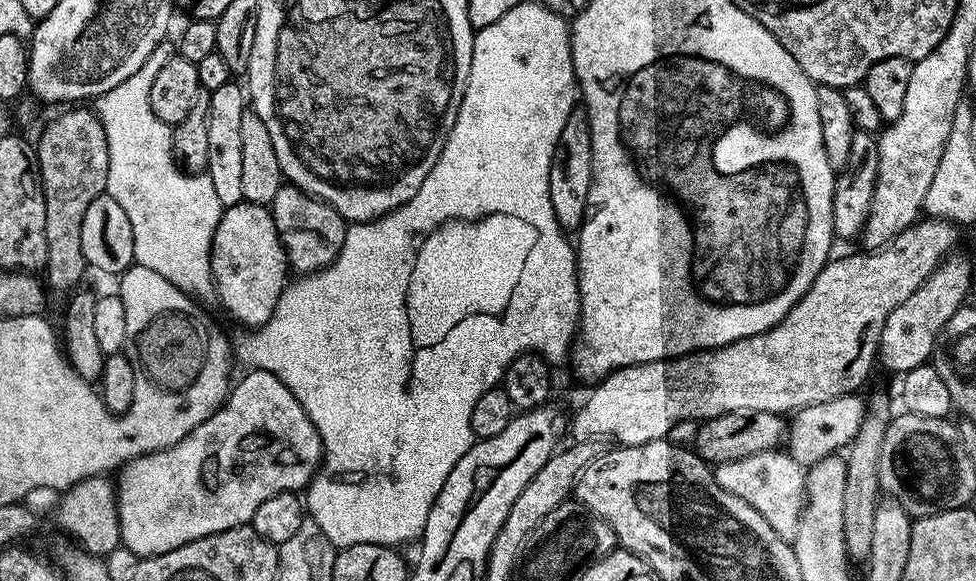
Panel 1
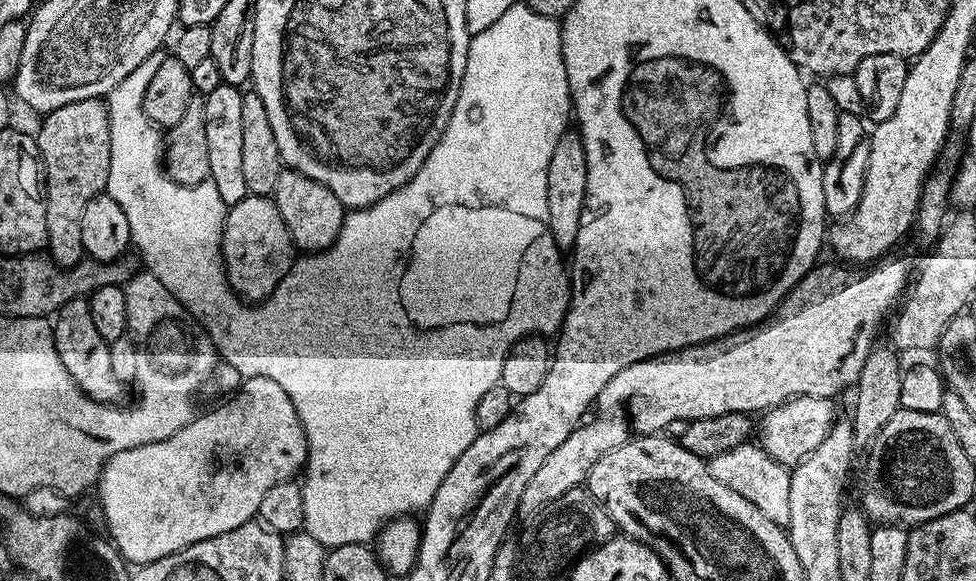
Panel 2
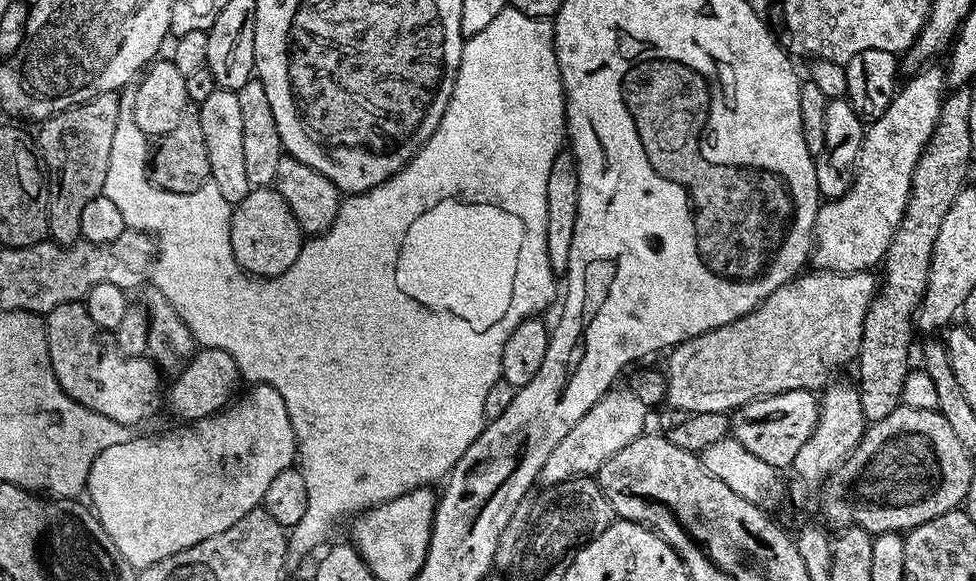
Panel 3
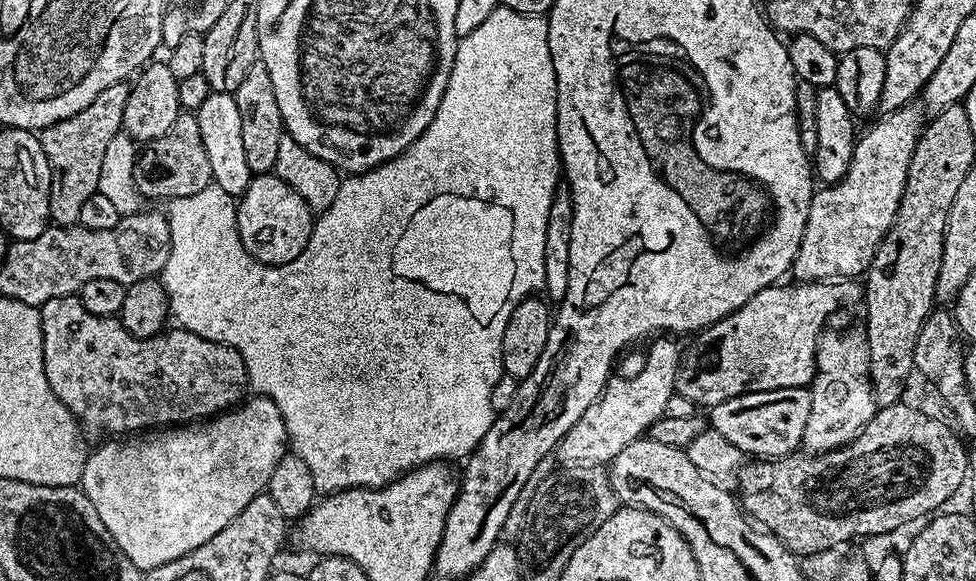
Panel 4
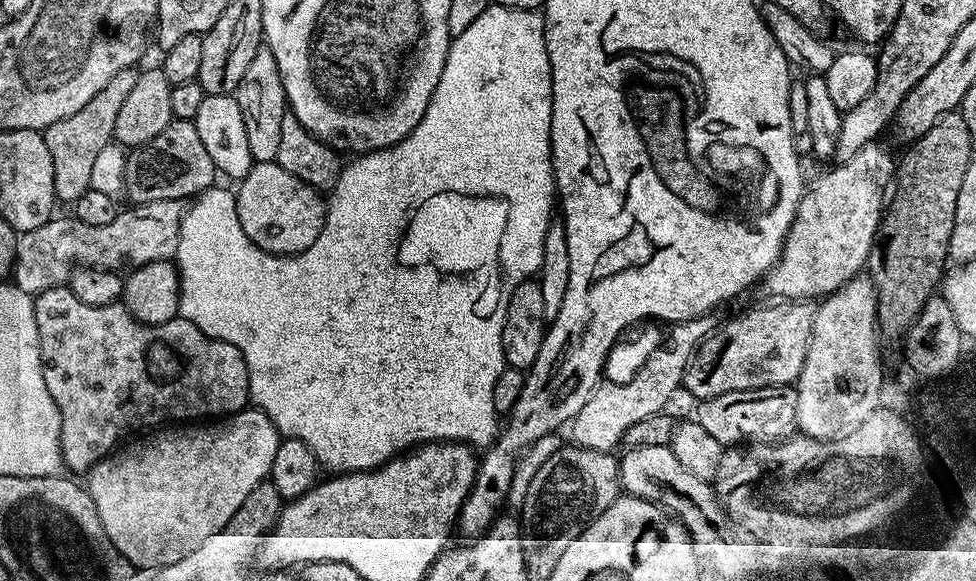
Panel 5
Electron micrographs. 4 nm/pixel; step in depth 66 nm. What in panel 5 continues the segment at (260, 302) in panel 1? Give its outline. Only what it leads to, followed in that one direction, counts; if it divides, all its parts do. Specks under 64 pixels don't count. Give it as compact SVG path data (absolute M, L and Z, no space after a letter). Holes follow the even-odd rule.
M275 162L253 163L250 174L239 181L235 194L238 222L246 230L246 238L271 256L296 256L305 252L324 225L325 197Z

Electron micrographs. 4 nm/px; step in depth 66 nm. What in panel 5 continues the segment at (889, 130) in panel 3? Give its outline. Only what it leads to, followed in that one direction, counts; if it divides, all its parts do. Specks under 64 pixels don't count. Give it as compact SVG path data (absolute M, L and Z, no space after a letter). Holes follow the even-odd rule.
M873 142L862 146L854 158L835 166L813 184L811 181L801 198L782 254L762 281L762 288L772 295L769 297L812 302L836 292L847 280L865 271L898 160L880 142Z

